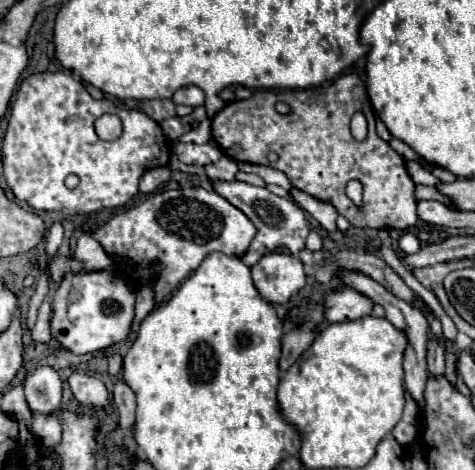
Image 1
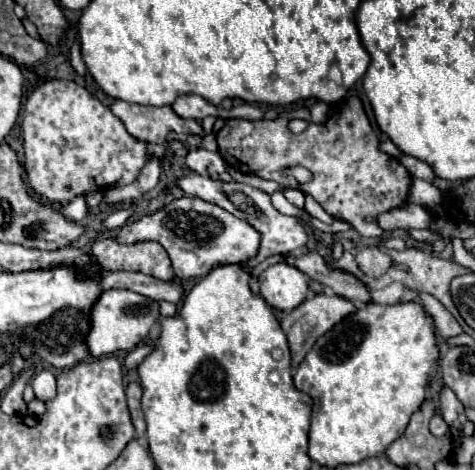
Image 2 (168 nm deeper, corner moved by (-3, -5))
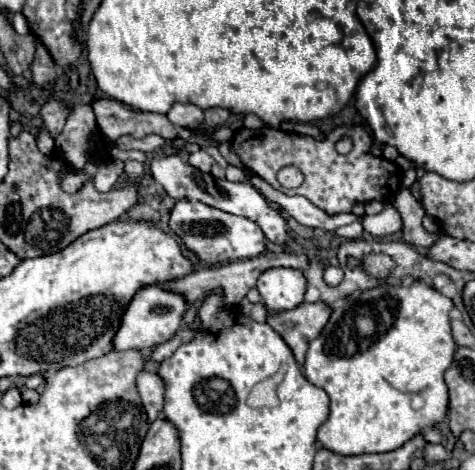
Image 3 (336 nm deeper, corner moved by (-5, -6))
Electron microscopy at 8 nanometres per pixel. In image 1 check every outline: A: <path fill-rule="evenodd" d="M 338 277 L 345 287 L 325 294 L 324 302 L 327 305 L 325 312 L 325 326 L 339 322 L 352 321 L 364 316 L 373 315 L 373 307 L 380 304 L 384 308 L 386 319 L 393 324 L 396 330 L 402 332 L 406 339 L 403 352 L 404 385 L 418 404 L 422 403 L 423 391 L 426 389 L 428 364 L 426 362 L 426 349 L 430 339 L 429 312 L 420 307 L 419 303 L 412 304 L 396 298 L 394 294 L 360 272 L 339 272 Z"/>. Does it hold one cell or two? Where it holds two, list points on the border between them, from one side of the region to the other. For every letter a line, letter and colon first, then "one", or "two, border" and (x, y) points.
A: two, border (345, 286), (354, 287), (376, 304)

